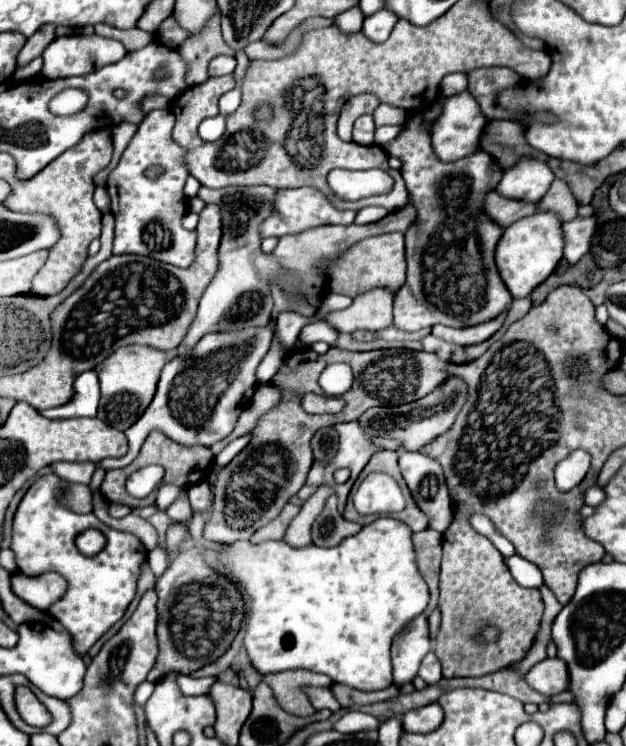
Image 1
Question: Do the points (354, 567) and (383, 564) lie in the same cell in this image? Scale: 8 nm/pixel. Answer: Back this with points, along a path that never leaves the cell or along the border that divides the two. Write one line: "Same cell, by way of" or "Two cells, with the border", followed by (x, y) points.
Same cell, by way of (369, 561)

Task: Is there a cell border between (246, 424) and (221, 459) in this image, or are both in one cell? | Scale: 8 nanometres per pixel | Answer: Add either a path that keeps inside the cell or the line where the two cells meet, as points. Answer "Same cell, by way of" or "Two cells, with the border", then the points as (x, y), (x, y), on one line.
Two cells, with the border (216, 454), (221, 453), (221, 451), (223, 451), (223, 449), (231, 441), (234, 441), (239, 437), (244, 437), (245, 435), (250, 434)

